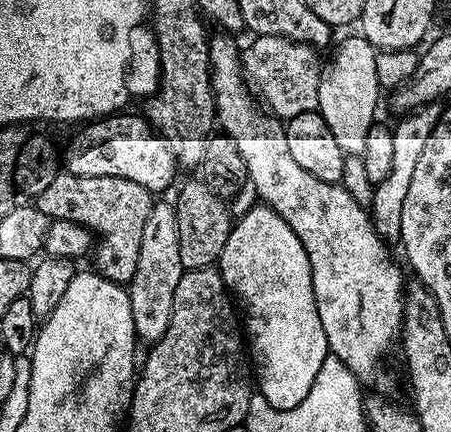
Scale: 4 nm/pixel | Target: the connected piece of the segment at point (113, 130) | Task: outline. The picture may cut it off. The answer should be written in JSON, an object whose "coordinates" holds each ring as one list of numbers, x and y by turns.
{"coordinates":[[120,111,105,117,100,117,94,121,86,122,82,126,80,133,75,133,71,137,71,142,61,149,61,165,66,172,73,175,89,175,90,177,116,177,117,179,129,179,133,183,141,183,152,195,163,195,171,184,174,186,175,169,177,162,167,146,167,142,155,132,147,123,146,116,135,113]]}

